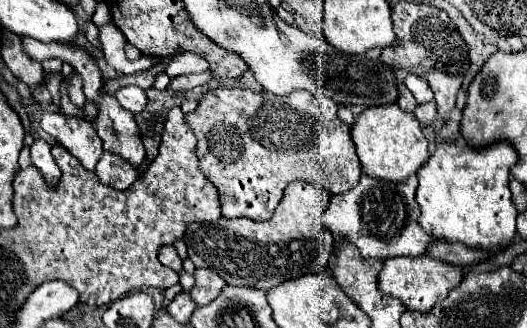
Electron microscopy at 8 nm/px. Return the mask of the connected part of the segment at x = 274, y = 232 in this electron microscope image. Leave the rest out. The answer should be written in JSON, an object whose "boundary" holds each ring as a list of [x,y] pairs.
{"boundary":[[[294,181],[270,221],[254,223],[250,219],[224,219],[214,223],[194,223],[184,233],[188,257],[196,267],[214,269],[228,285],[246,285],[270,291],[282,281],[308,273],[324,273],[334,251],[332,231],[322,223],[322,213],[330,195],[306,183]]]}

